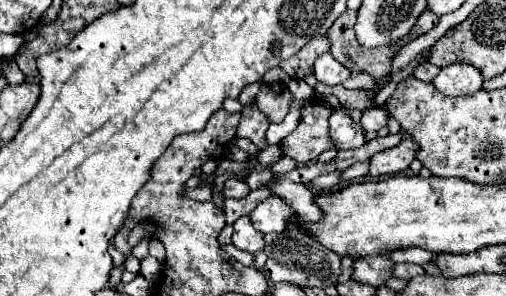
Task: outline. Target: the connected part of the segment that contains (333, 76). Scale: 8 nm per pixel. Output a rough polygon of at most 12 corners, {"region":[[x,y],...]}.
{"region":[[331,53],[315,59],[313,73],[325,85],[351,77]]}

